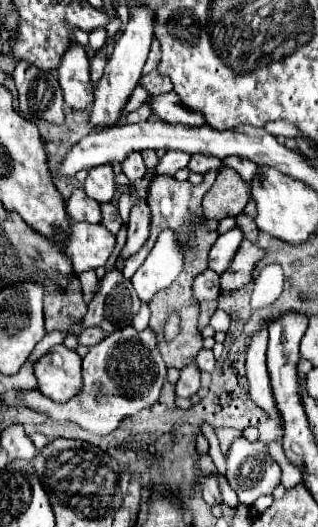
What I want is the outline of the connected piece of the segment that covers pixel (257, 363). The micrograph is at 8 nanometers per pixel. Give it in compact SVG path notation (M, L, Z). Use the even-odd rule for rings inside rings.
M262 325L262 329L252 333L250 343L246 347L246 379L250 385L250 399L260 409L264 409L270 419L280 421L280 411L276 407L270 375L266 369L266 343L268 343L268 331Z

